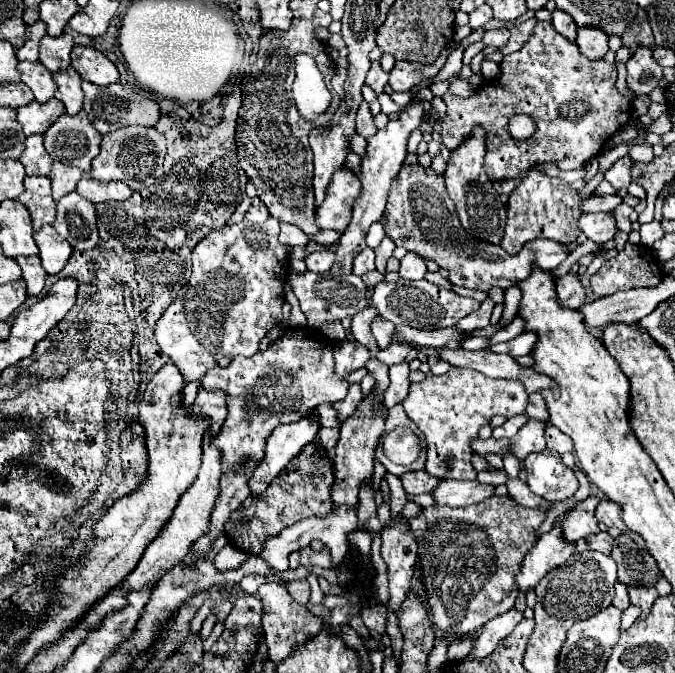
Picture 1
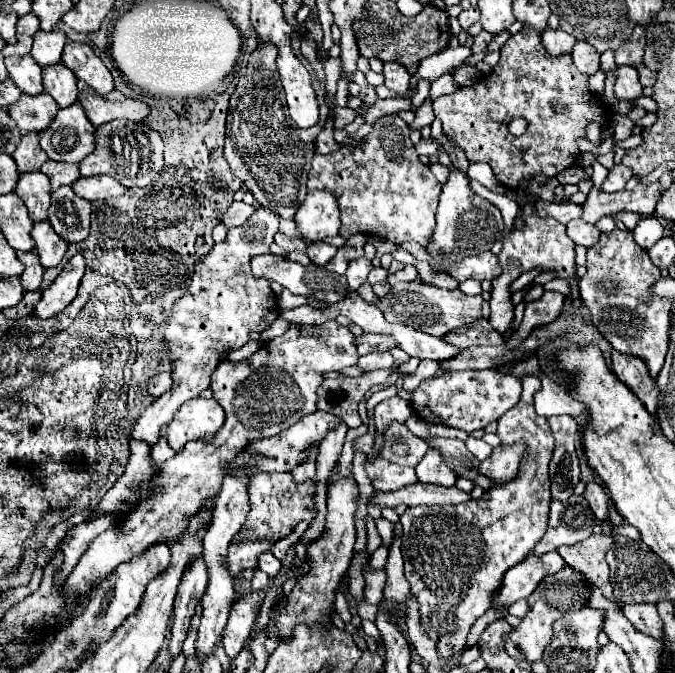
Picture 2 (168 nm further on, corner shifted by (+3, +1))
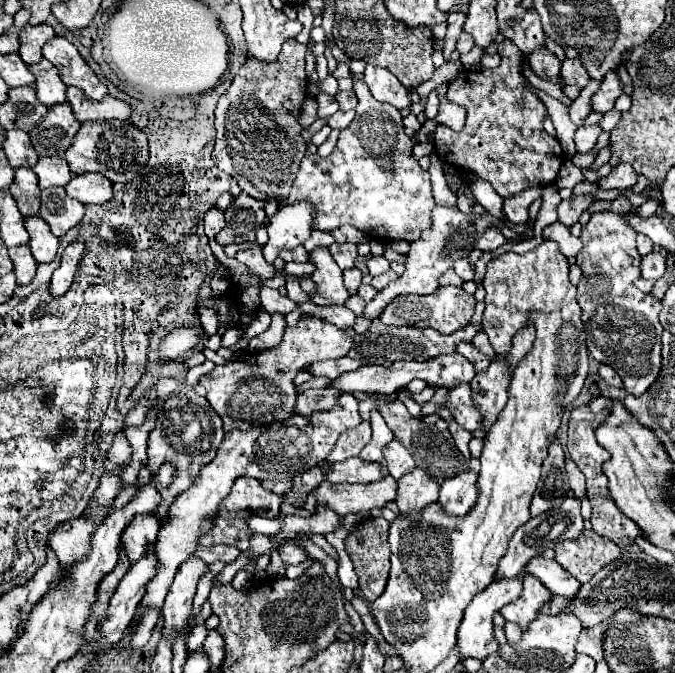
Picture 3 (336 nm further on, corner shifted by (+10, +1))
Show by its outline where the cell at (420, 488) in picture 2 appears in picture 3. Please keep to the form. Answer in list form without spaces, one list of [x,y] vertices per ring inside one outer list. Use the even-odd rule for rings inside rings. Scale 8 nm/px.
[[[386,476],[370,484],[330,484],[322,482],[314,490],[316,504],[334,510],[340,516],[370,512],[372,508],[384,508],[386,502],[396,496],[396,480]]]

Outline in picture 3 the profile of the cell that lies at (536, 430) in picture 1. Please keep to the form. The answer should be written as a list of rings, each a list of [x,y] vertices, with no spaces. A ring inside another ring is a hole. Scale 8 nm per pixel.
[[[462,472],[454,478],[446,478],[440,484],[438,504],[448,516],[462,516],[470,512],[470,508],[474,506],[474,498],[478,498],[476,478],[476,472]]]

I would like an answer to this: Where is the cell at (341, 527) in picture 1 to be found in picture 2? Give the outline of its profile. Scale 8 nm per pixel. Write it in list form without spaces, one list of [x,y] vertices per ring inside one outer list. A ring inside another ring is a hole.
[[[263,538],[263,540],[245,540],[243,544],[229,546],[229,572],[239,576],[245,568],[257,568],[259,556],[269,552],[277,540]]]

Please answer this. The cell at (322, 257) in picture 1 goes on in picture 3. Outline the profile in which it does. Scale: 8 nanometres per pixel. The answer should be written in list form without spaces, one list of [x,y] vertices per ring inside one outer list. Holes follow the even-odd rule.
[[[312,230],[310,238],[304,242],[304,248],[310,252],[310,248],[318,248],[318,246],[330,246],[334,242],[334,236],[330,232],[318,232],[318,230]]]

